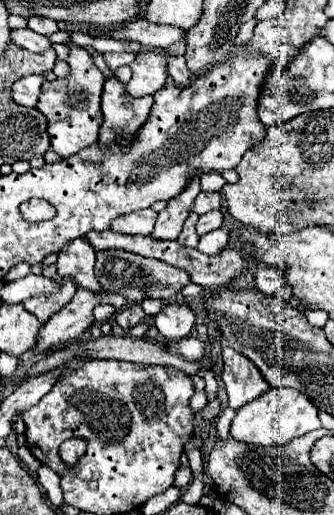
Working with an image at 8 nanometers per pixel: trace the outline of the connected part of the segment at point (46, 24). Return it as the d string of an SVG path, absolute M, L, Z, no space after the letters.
M30 17L28 27L36 33L42 33L42 35L50 35L50 33L58 31L58 23L54 19L48 19L48 17Z

